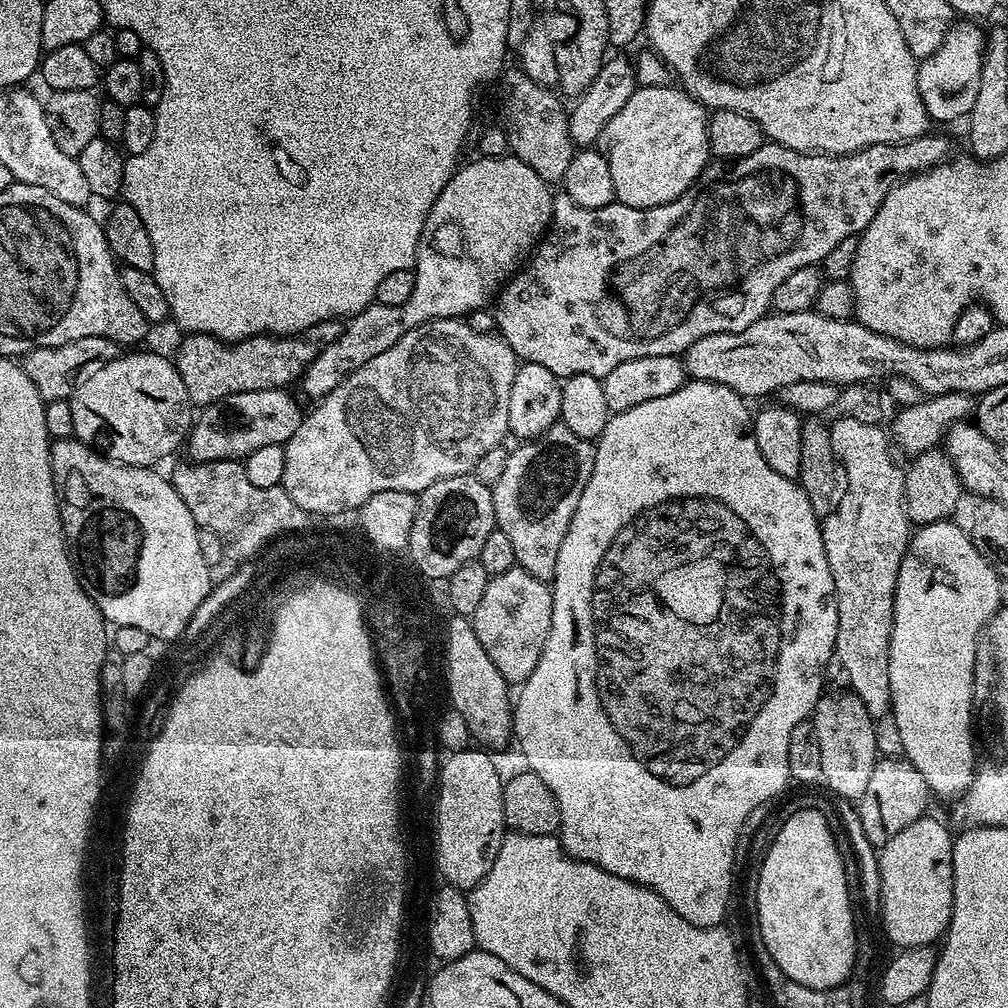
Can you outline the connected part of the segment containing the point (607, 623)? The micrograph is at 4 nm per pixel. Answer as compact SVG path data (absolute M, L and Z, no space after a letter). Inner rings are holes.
M697 380L697 381L695 381L695 382L688 382L688 383L685 383L685 385L684 385L684 387L682 387L682 388L680 388L680 389L678 389L678 391L677 391L677 392L675 392L675 393L674 393L674 394L666 394L666 398L654 398L654 399L653 399L653 400L651 400L651 401L650 401L650 402L642 402L642 406L634 406L634 407L633 407L633 408L631 408L631 409L630 409L630 410L626 410L626 411L625 411L625 412L617 412L617 413L615 413L615 415L613 415L613 416L612 416L612 417L611 417L611 419L609 419L609 422L608 422L608 424L607 424L607 425L606 425L606 426L605 426L605 427L604 427L604 433L602 433L602 434L601 434L601 436L600 436L600 437L598 437L598 439L597 439L597 440L596 440L596 441L595 441L595 444L594 444L594 447L595 447L595 450L596 450L596 457L595 457L595 458L594 458L594 470L593 470L593 471L592 471L592 473L591 473L591 474L590 474L590 482L586 482L586 490L582 490L582 498L578 498L578 510L574 510L574 518L570 518L570 530L566 530L566 538L562 538L562 550L558 550L558 566L557 566L557 567L556 567L556 573L555 573L555 574L554 574L554 578L553 578L553 579L552 579L552 580L551 580L551 582L550 582L550 587L551 587L551 589L552 589L552 621L551 621L551 622L550 622L550 634L549 634L549 635L548 635L548 637L547 637L547 638L546 638L546 646L545 646L545 647L544 647L544 649L543 649L543 650L542 650L542 658L538 658L538 666L534 666L534 674L530 674L530 678L529 678L529 679L528 679L528 680L526 680L526 681L524 681L524 683L523 683L523 684L521 684L521 685L519 685L519 688L518 688L518 692L520 692L520 697L519 697L519 696L518 696L518 695L517 695L517 696L516 696L516 697L515 697L515 700L514 700L514 715L513 715L513 718L512 718L512 726L513 726L513 729L514 729L514 740L515 740L515 743L517 743L517 742L518 742L518 743L520 743L520 748L521 748L521 750L522 750L522 751L524 751L524 760L525 760L525 762L526 762L526 763L528 763L528 764L525 764L525 765L526 765L526 768L527 768L527 771L529 771L529 772L533 772L533 773L534 773L534 774L538 774L538 778L542 778L542 782L546 782L546 786L550 786L550 790L551 790L551 791L552 791L552 793L553 793L553 794L554 794L554 798L555 798L555 799L556 799L556 801L557 801L557 802L558 802L558 806L559 806L559 807L560 807L560 830L559 830L559 833L558 833L558 839L559 839L559 841L560 841L560 843L561 843L561 844L563 844L563 845L564 845L564 851L565 851L565 852L567 852L567 853L568 853L568 855L570 855L570 856L573 856L573 858L574 858L574 859L576 859L576 860L584 860L584 861L586 861L586 862L587 862L587 863L588 863L588 864L596 864L596 865L597 865L597 866L599 866L599 867L600 867L600 868L601 868L601 869L602 869L602 870L606 870L606 871L607 871L607 872L609 872L609 873L610 873L610 874L614 874L614 875L615 875L615 876L617 876L617 877L618 877L618 878L626 878L626 879L627 879L627 880L632 880L632 881L633 881L633 882L635 882L635 883L636 883L636 884L641 884L641 886L642 886L642 887L644 887L644 888L649 888L649 889L650 889L650 890L654 890L654 891L655 891L655 892L656 892L656 893L658 893L658 895L660 895L660 897L661 897L661 898L662 898L662 899L663 899L663 900L664 900L664 901L665 901L665 902L666 902L666 903L667 903L667 904L669 904L669 906L671 906L671 908L673 908L673 909L674 909L674 910L678 910L678 914L682 914L682 918L686 918L686 922L690 922L690 923L691 923L691 924L693 924L693 925L694 925L694 926L702 926L702 927L703 927L703 928L715 928L715 927L717 927L717 926L720 926L720 925L723 925L723 924L724 924L724 923L725 923L725 921L724 921L724 915L726 915L726 914L727 914L727 912L728 912L728 903L730 903L730 902L731 902L731 900L732 900L732 880L731 880L731 878L730 878L730 877L728 877L728 875L730 875L730 874L731 874L731 872L732 872L732 863L734 863L734 862L735 862L735 860L736 860L736 843L738 843L738 842L739 842L739 840L740 840L740 831L742 831L742 830L743 830L743 828L744 828L744 823L746 823L746 822L747 822L747 820L748 820L748 819L750 819L750 818L751 818L751 816L752 816L752 811L754 811L754 810L755 810L755 808L760 808L760 807L762 807L762 806L763 806L763 804L764 804L764 803L766 803L766 802L767 802L767 800L772 800L772 799L774 799L774 798L775 798L775 796L776 796L776 795L778 795L778 794L779 794L779 792L780 792L780 791L782 791L782 790L783 790L783 788L784 788L784 787L786 787L786 786L787 786L787 784L790 784L790 777L789 777L789 774L788 774L788 751L789 751L789 750L790 750L790 734L794 734L794 726L798 726L798 722L802 722L802 721L803 721L803 720L807 720L807 719L809 719L809 717L811 717L811 716L812 716L812 715L813 715L813 712L814 712L814 710L815 710L815 708L816 708L816 704L817 704L817 702L819 702L819 700L820 700L820 698L821 698L821 695L822 695L822 693L823 693L823 692L824 692L824 691L825 691L825 688L826 688L826 687L824 687L824 671L826 671L826 670L827 670L827 668L828 668L828 663L830 663L830 662L831 662L831 663L833 663L833 660L834 660L834 653L835 653L835 650L836 650L836 631L837 631L837 630L838 630L838 610L837 610L837 609L836 609L836 591L835 591L835 590L834 590L834 578L833 578L833 577L832 577L832 575L831 575L831 574L830 574L830 566L829 566L829 565L828 565L828 563L827 563L827 562L826 562L826 550L825 550L825 549L824 549L824 543L823 543L823 542L822 542L822 534L821 534L821 533L820 533L820 530L821 530L821 527L822 527L822 524L821 524L821 521L820 521L820 520L819 520L819 519L818 519L818 517L817 517L817 516L816 516L816 515L815 515L815 514L814 514L814 510L813 510L813 509L812 509L812 507L811 507L811 506L810 506L810 498L806 498L806 494L805 494L805 493L804 493L804 492L803 492L803 491L802 491L802 489L801 489L801 488L800 488L800 485L799 485L799 483L797 483L797 481L796 481L796 480L788 480L788 479L786 479L786 477L785 477L785 476L783 476L783 475L782 475L782 474L778 474L778 470L770 470L770 466L769 466L769 465L768 465L768 463L767 463L767 462L766 462L766 458L762 458L762 450L758 450L758 442L757 442L757 441L756 441L756 439L755 439L755 438L754 438L754 434L753 434L753 433L752 433L752 421L753 421L753 417L752 417L752 416L751 416L751 415L750 415L750 412L749 412L749 416L748 416L748 408L747 408L747 406L746 406L746 405L744 405L744 404L747 404L747 403L745 403L745 401L744 401L744 400L743 400L743 399L742 399L742 398L741 398L741 396L739 396L739 395L738 395L738 393L736 393L736 392L731 392L731 390L730 390L730 389L729 389L729 388L728 388L728 387L727 387L727 386L726 386L726 385L724 385L724 384L711 384L711 383L710 383L710 382L706 382L706 381L705 381L705 380Z

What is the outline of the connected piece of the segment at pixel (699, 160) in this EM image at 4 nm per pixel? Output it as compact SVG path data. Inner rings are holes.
M679 86L637 87L630 102L626 102L626 106L614 114L606 129L606 140L609 140L606 155L610 162L610 175L614 177L617 201L635 208L653 208L677 200L710 163L709 119L704 105Z

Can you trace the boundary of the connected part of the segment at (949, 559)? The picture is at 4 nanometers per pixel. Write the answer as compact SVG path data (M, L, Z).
M951 519L917 527L896 583L896 601L890 642L891 715L902 730L904 756L926 778L929 793L940 796L962 794L972 784L972 683L975 676L975 648L988 619L1000 611L1002 577L974 546L971 535Z

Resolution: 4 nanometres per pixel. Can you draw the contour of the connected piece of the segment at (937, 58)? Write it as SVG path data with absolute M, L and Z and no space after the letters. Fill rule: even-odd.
M960 18L953 23L948 29L944 40L938 46L938 50L934 50L932 56L925 56L918 64L918 88L920 97L928 110L929 117L933 121L936 120L956 120L967 117L974 106L974 98L978 98L978 84L980 75L984 66L984 46L986 43L985 29L980 29L979 23L973 22L968 18Z

